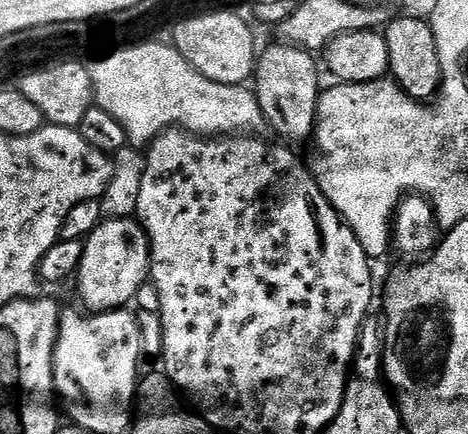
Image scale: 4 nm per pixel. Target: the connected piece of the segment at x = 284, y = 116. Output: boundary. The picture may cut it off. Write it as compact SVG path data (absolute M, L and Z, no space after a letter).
M274 43L264 52L262 49L258 53L253 73L253 91L261 108L263 123L280 136L276 136L280 141L310 141L315 130L315 111L321 95L320 65L312 53L306 52L295 44Z

